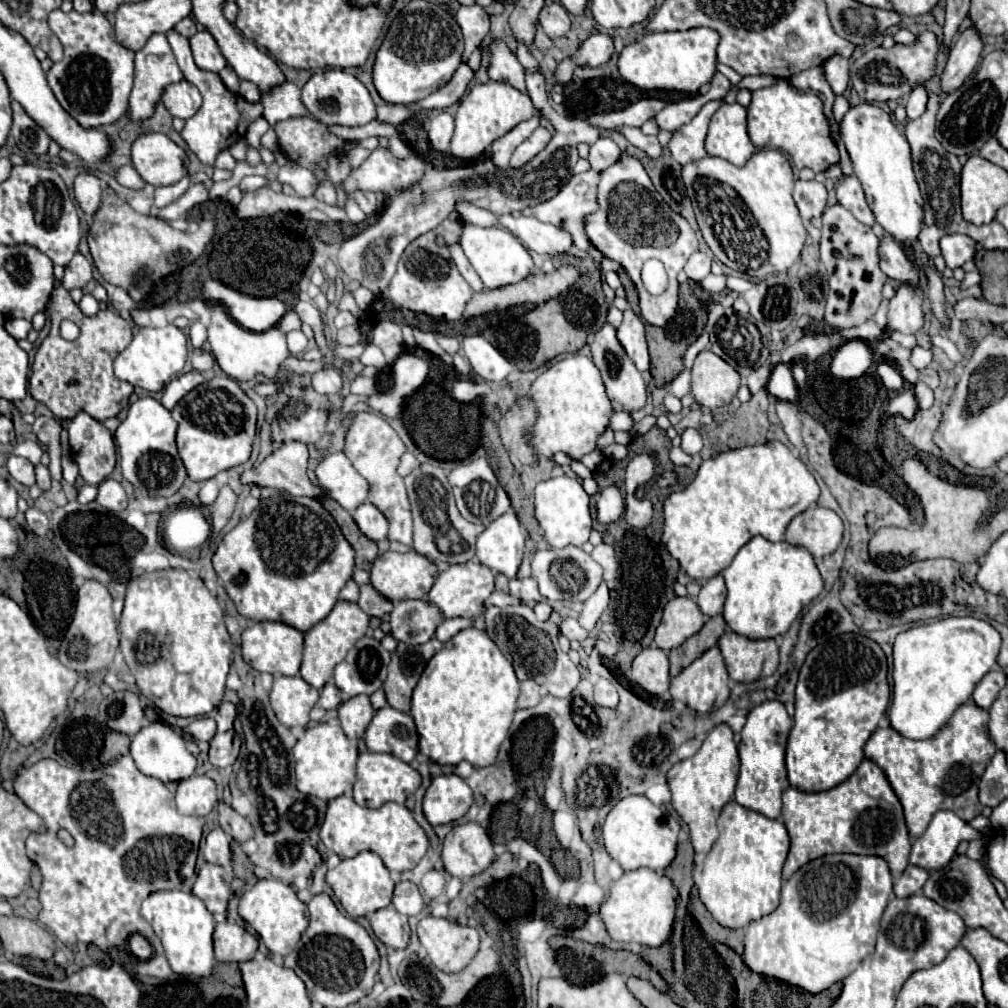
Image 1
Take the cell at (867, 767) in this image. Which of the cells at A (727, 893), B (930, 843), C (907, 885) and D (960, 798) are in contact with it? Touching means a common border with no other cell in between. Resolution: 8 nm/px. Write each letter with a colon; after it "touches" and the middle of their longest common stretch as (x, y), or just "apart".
A: touches (789, 847)
B: touches (910, 851)
C: touches (902, 872)
D: touches (894, 791)

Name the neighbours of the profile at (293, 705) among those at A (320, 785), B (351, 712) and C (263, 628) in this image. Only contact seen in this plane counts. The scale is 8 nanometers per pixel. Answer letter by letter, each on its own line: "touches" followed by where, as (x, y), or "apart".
A: touches (308, 716)
B: apart
C: touches (286, 675)

